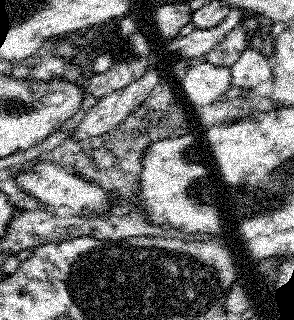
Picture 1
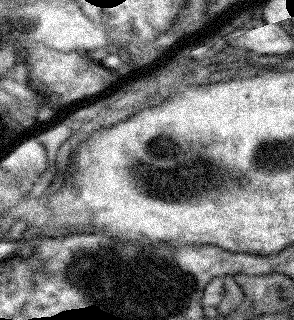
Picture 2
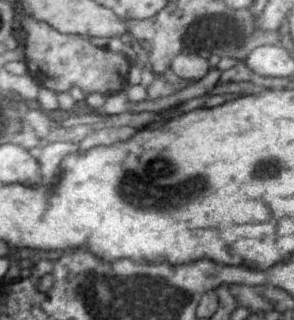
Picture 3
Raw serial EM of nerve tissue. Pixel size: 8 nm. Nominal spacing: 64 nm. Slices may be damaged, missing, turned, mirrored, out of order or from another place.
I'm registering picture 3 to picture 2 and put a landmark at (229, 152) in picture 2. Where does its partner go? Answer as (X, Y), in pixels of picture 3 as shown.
(227, 169)

